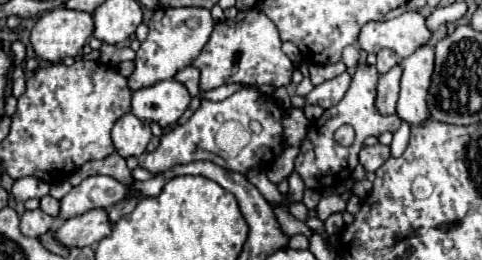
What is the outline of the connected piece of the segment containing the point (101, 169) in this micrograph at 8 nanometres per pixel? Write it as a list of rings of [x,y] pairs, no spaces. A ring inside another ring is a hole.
[[[115,151],[111,153],[109,157],[105,159],[99,159],[99,161],[89,161],[85,163],[83,167],[79,167],[71,177],[69,177],[69,183],[71,185],[79,185],[85,177],[91,177],[91,175],[109,175],[109,177],[115,177],[123,183],[131,183],[133,177],[131,177],[131,171],[129,167],[125,165],[125,159]]]

